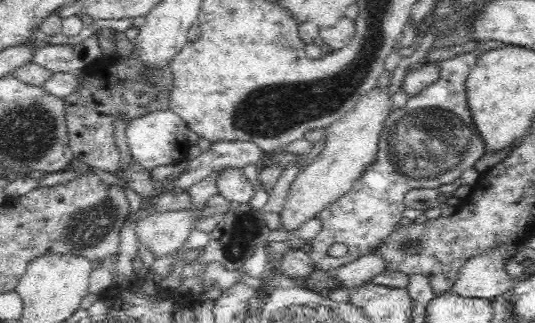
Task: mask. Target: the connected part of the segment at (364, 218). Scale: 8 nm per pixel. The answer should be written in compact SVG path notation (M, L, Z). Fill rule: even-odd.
M464 53L439 63L439 79L428 85L421 93L409 97L406 104L392 110L387 116L378 141L376 160L365 168L365 171L353 182L351 189L338 197L332 204L326 205L313 218L319 219L321 228L310 240L311 250L308 253L312 262L319 268L335 271L347 263L351 263L359 256L368 254L387 239L393 231L397 231L404 224L406 193L412 189L437 189L440 185L455 183L457 179L473 168L485 153L485 140L476 132L473 114L469 110L469 96L467 93L467 77L471 68L476 64L475 54ZM333 243L344 243L348 247L348 254L344 257L329 255L329 247Z

